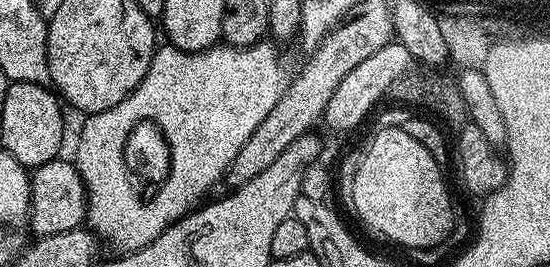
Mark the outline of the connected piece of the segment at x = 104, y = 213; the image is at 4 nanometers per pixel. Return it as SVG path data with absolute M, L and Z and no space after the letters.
M269 41L260 43L252 43L250 47L230 47L228 45L218 45L209 47L206 51L181 51L172 45L158 46L153 53L153 60L147 69L147 73L143 77L141 84L131 92L123 101L119 101L117 111L107 109L109 115L101 114L101 119L125 119L125 127L121 127L121 131L129 131L129 127L133 127L133 123L137 123L137 119L141 119L144 115L150 115L152 119L157 119L157 123L161 123L161 127L165 127L165 131L169 131L169 139L173 143L173 179L169 179L165 189L161 194L156 194L153 203L137 203L137 199L133 199L133 195L129 195L126 182L126 168L124 153L121 151L121 139L125 139L125 135L113 135L113 139L109 139L109 147L101 147L101 119L94 119L88 116L80 124L79 129L85 133L85 143L75 143L81 148L81 165L77 168L77 172L85 171L83 181L89 179L88 185L85 186L87 201L93 204L93 211L85 208L85 218L93 215L93 219L125 219L125 231L129 231L129 239L136 241L141 239L141 247L146 247L151 241L155 241L155 237L159 237L168 229L168 227L177 222L190 211L194 210L206 198L205 194L212 189L216 183L220 184L225 178L225 172L229 170L231 161L235 161L235 153L239 153L239 149L243 149L243 145L247 141L247 137L251 137L251 133L255 133L255 129L259 129L259 124L263 122L263 117L267 117L267 113L271 113L271 109L275 109L275 101L279 101L279 97L285 91L287 86L287 75L285 79L285 67L281 64L281 55L272 47L274 44Z

